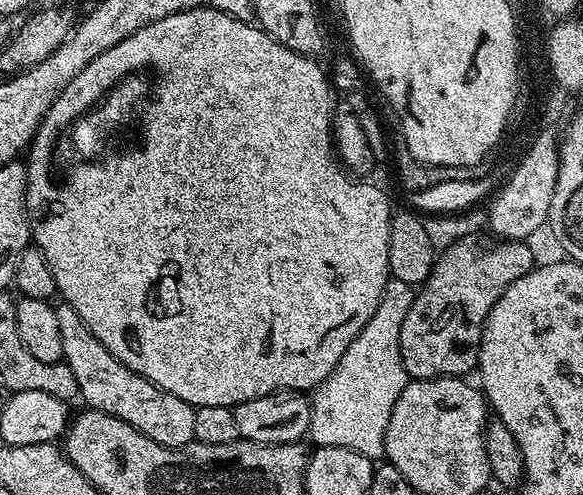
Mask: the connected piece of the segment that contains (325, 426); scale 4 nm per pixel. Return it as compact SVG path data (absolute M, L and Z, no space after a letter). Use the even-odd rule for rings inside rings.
M389 280L366 327L346 347L346 355L338 359L331 375L316 386L310 397L312 414L308 428L313 446L350 447L358 455L384 457L386 427L390 427L394 403L398 403L398 395L402 395L410 380L406 367L402 367L400 336L413 296L413 286Z

